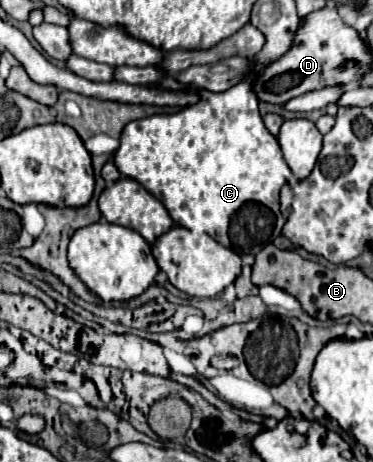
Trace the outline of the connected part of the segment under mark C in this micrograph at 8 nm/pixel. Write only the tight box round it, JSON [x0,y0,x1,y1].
[115,74,291,254]

